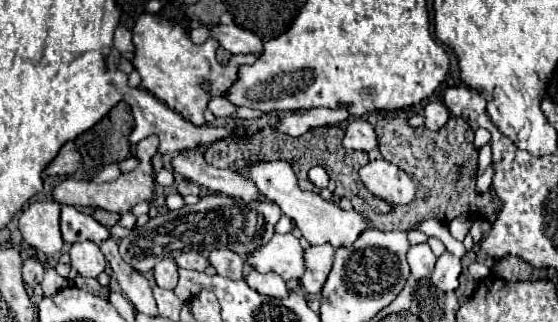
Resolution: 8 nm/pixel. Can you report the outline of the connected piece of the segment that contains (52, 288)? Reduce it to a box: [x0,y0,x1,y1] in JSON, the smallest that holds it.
[42,268,70,296]

